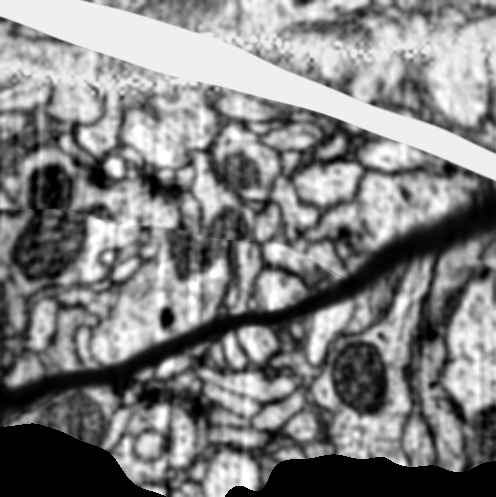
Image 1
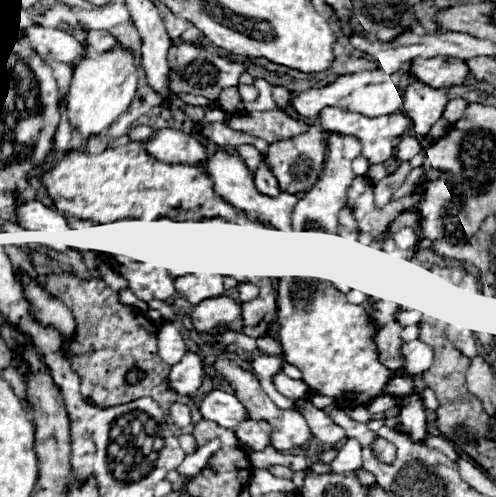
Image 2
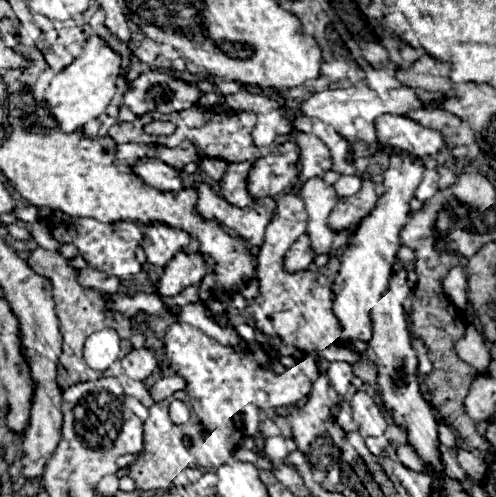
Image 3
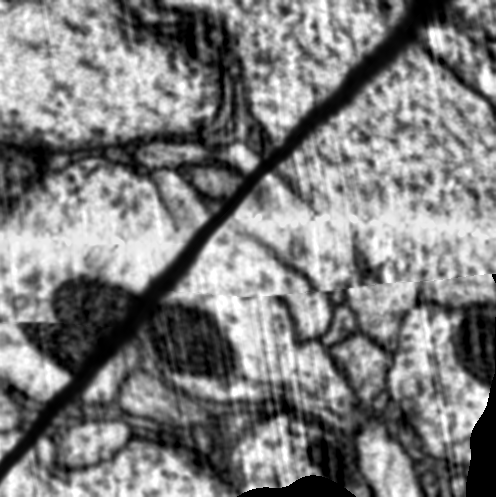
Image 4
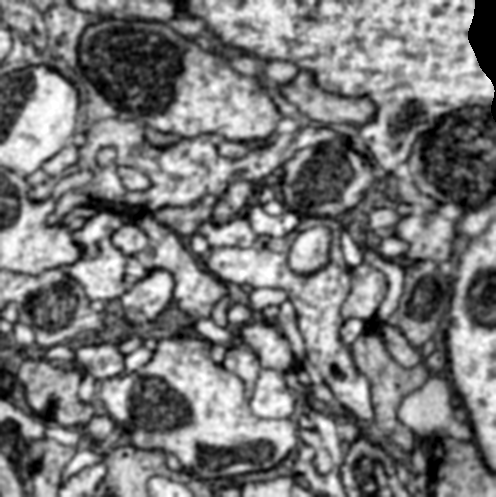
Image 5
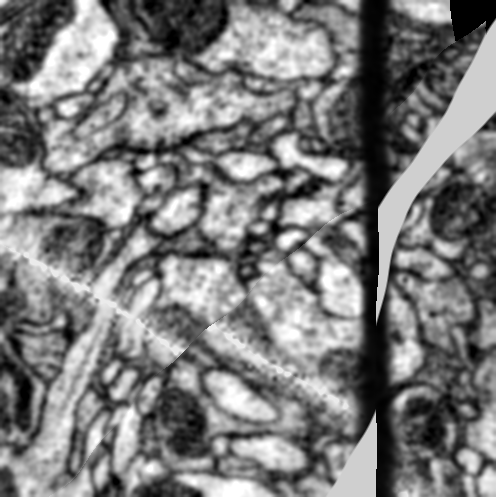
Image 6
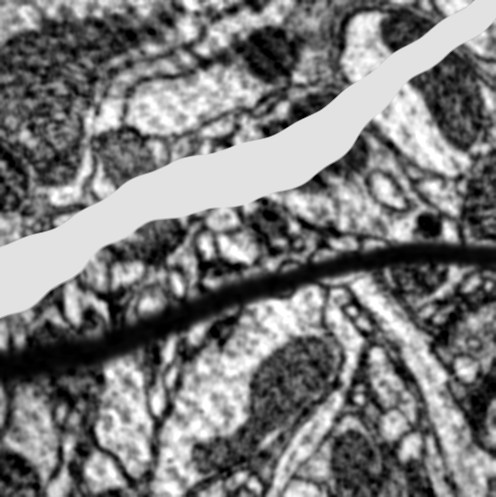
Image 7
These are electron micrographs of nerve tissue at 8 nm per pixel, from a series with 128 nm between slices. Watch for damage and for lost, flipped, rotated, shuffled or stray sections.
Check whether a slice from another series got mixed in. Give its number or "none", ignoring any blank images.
4

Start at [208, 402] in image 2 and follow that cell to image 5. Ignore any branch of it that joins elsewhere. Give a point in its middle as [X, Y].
[85, 459]

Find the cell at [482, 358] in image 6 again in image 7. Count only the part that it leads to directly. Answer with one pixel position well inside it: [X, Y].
[5, 480]

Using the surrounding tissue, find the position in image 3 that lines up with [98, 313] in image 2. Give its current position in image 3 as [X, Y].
[68, 284]

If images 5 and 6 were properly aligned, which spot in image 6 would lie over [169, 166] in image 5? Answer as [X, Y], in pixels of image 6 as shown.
[199, 103]

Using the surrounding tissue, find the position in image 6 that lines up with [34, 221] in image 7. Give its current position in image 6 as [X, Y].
[421, 132]

